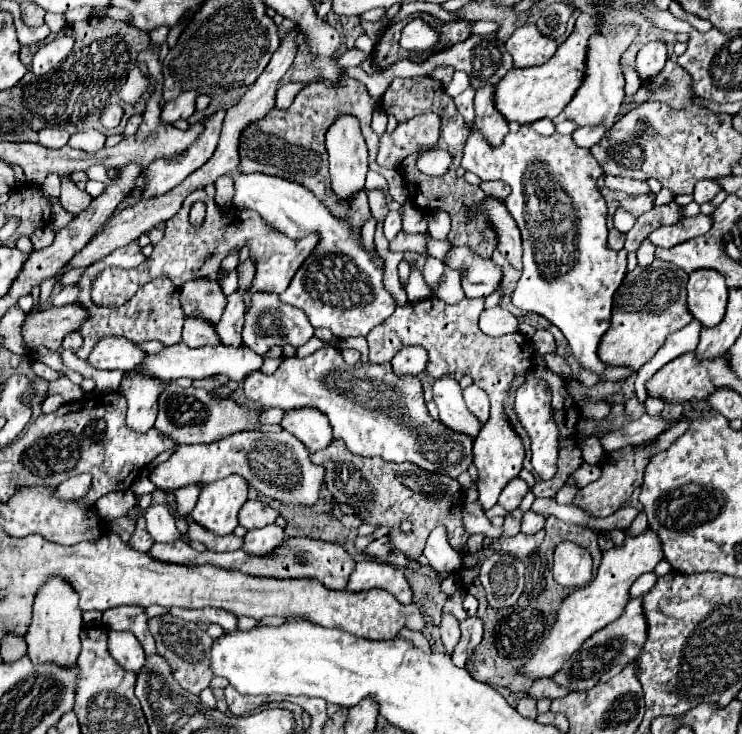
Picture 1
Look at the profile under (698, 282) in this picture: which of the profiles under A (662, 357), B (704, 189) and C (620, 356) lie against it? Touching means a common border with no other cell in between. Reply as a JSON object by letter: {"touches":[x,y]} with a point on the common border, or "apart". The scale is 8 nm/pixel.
{"A":{"touches":[698,321]},"B":"apart","C":{"touches":[686,297]}}

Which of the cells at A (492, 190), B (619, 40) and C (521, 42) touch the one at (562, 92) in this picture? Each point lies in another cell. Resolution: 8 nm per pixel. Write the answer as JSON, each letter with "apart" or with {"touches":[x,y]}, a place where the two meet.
{"A":"apart","B":{"touches":[585,69]},"C":{"touches":[539,64]}}

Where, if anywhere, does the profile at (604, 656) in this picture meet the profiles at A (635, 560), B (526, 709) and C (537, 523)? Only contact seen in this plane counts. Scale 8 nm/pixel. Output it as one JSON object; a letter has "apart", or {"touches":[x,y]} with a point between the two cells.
{"A":{"touches":[592,635]},"B":"apart","C":"apart"}

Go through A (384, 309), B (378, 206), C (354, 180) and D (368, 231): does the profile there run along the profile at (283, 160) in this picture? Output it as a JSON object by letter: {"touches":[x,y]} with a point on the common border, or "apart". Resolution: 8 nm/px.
{"A":{"touches":[306,188]},"B":{"touches":[369,205]},"C":{"touches":[328,158]},"D":{"touches":[366,221]}}

